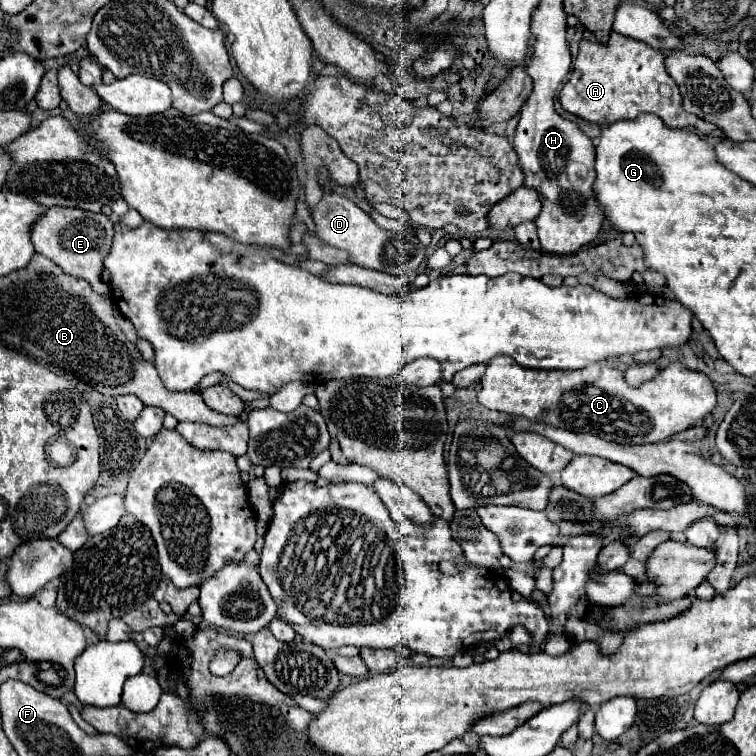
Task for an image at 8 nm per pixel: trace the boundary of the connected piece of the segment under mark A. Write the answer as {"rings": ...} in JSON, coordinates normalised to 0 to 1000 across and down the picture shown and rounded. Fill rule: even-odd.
{"rings":[[[812,41],[807,44],[804,57],[788,57],[788,54],[783,57],[778,52],[767,54],[767,67],[765,67],[765,75],[759,81],[757,99],[741,120],[741,136],[757,152],[765,152],[775,160],[794,163],[794,165],[812,163],[817,157],[836,157],[836,155],[844,155],[847,149],[865,149],[886,171],[905,171],[913,165],[923,168],[929,176],[942,176],[948,171],[944,164],[926,160],[921,152],[907,149],[902,144],[902,126],[899,126],[894,110],[889,107],[889,102],[878,91],[878,70],[876,67],[868,67],[860,60],[852,60],[841,52],[825,49],[820,44],[812,44]]]}

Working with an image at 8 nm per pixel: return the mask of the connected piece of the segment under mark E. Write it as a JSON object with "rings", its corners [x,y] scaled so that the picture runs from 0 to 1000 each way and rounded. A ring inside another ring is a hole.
{"rings":[[[63,274],[58,284],[40,303],[40,316],[48,335],[79,351],[90,364],[116,369],[116,374],[135,393],[146,390],[146,382],[140,374],[135,374],[132,364],[138,356],[135,345],[138,340],[143,340],[148,327],[148,313],[151,313],[151,300],[140,284],[108,279],[108,276],[90,276],[90,274]]]}

